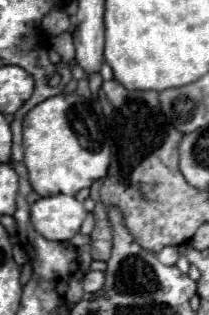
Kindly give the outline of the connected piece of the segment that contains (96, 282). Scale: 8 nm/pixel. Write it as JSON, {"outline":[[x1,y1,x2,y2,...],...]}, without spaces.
{"outline":[[89,272,83,278,83,288,85,288,85,292,93,294,103,286,103,282,105,282,105,274,103,272]]}

